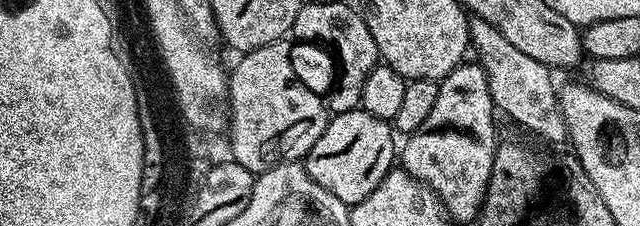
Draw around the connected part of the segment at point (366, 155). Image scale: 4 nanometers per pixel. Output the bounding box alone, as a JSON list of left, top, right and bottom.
[303,110,395,206]

